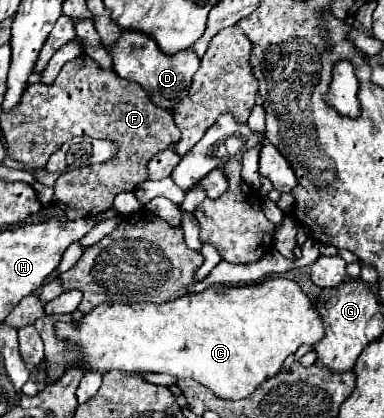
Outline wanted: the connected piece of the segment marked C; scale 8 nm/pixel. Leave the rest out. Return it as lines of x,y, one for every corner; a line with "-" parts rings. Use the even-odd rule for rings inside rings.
270,278
250,286
210,286
204,292
188,294
164,304
100,304
78,322
56,322
56,338
68,348
76,348
78,356
68,364
94,372
130,372
130,374
170,374
176,378
194,378
210,388
216,396
240,400
252,394
264,380
282,370
288,354
302,344
314,346
324,336
324,326
316,304
286,278

